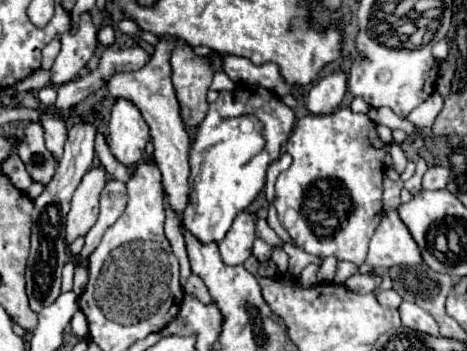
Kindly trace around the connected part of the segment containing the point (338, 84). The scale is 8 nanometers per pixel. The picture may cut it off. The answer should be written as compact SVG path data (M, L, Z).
M337 70L313 84L305 108L311 114L331 114L341 104L345 92L347 92L347 74Z

